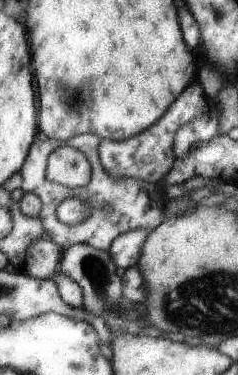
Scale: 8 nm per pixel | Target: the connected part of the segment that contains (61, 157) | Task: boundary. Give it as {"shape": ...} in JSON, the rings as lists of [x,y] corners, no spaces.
{"shape":[[[61,146],[47,160],[46,176],[52,181],[85,185],[92,176],[92,165],[76,147]]]}

